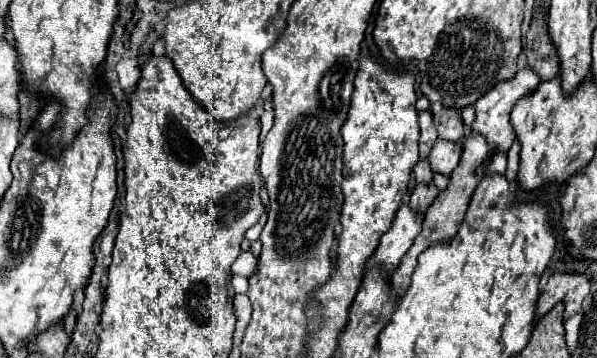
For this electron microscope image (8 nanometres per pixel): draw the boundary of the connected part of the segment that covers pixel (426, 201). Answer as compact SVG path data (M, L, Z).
M433 182L431 184L415 184L409 204L411 204L411 208L425 212L427 206L431 206L431 202L437 198L437 194L439 194L439 190Z

